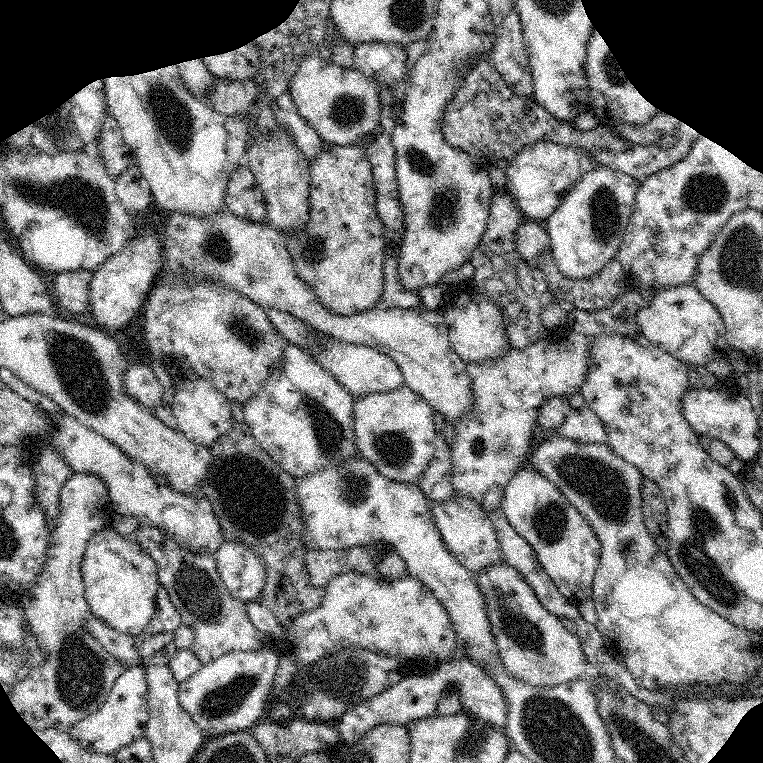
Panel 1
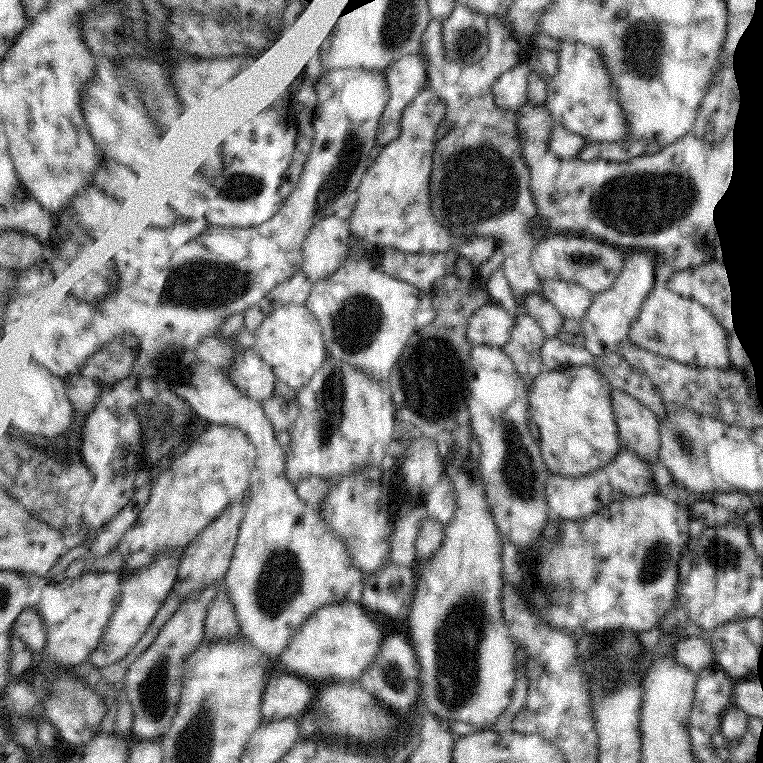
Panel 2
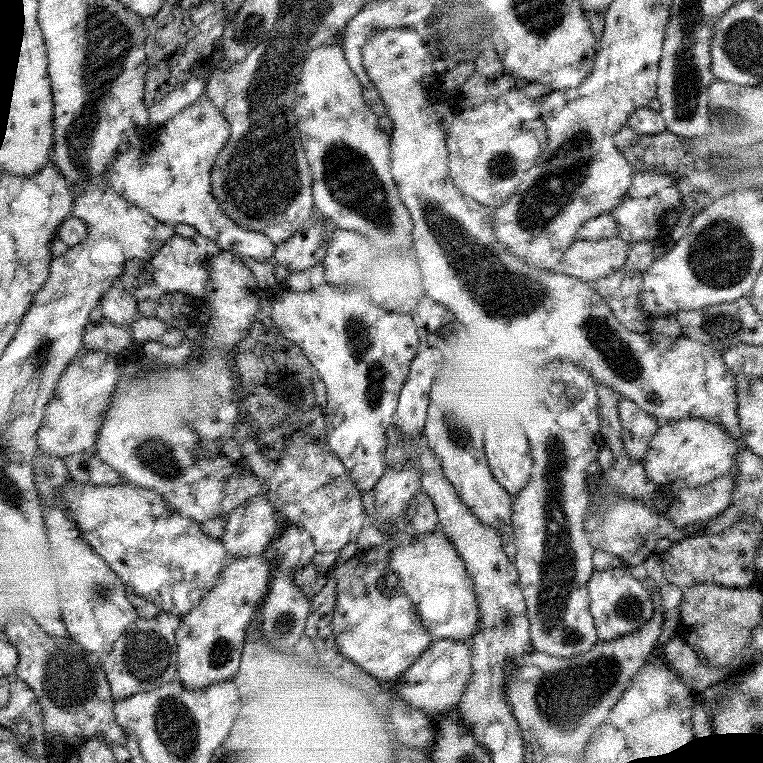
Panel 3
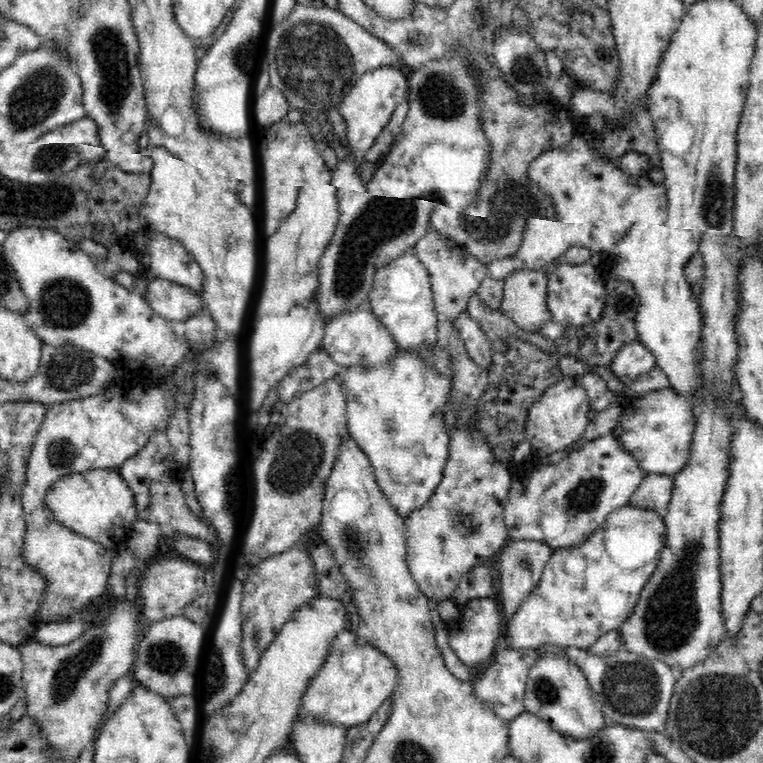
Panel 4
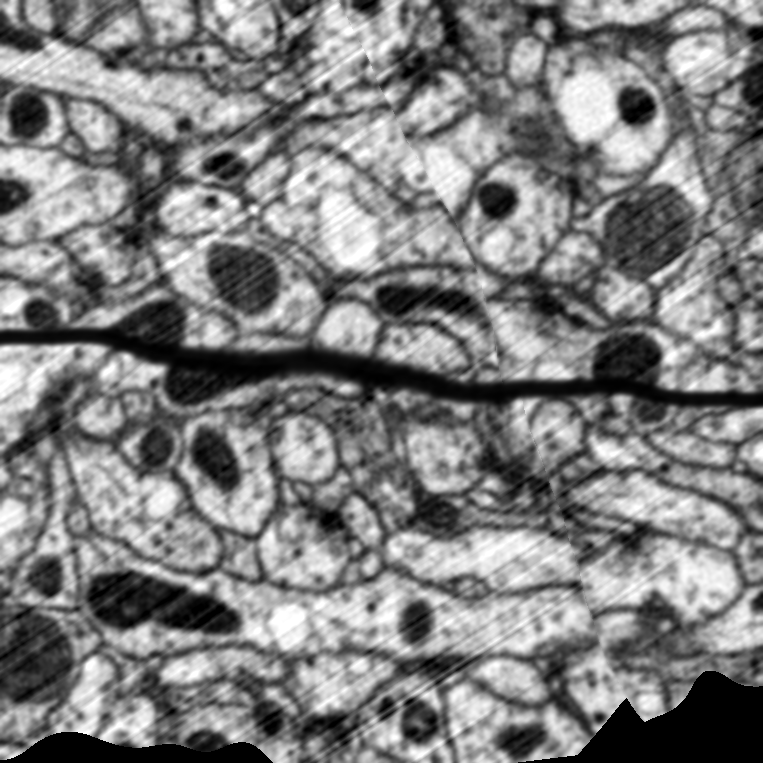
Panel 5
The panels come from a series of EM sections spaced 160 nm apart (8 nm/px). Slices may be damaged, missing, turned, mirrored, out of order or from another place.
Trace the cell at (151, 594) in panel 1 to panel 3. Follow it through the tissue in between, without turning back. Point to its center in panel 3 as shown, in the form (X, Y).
(140, 437)

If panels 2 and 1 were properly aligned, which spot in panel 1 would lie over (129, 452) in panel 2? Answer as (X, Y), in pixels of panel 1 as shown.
(439, 221)

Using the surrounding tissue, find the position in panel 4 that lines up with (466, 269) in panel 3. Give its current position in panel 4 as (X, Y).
(270, 307)

